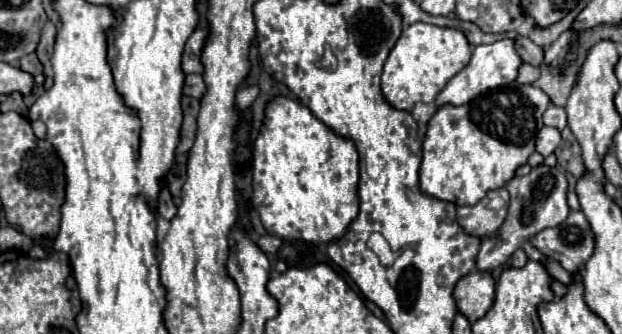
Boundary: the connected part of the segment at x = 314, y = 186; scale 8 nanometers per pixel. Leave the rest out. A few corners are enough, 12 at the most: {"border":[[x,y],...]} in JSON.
{"border":[[274,98],[254,142],[268,234],[326,244],[358,214],[360,156]]}

